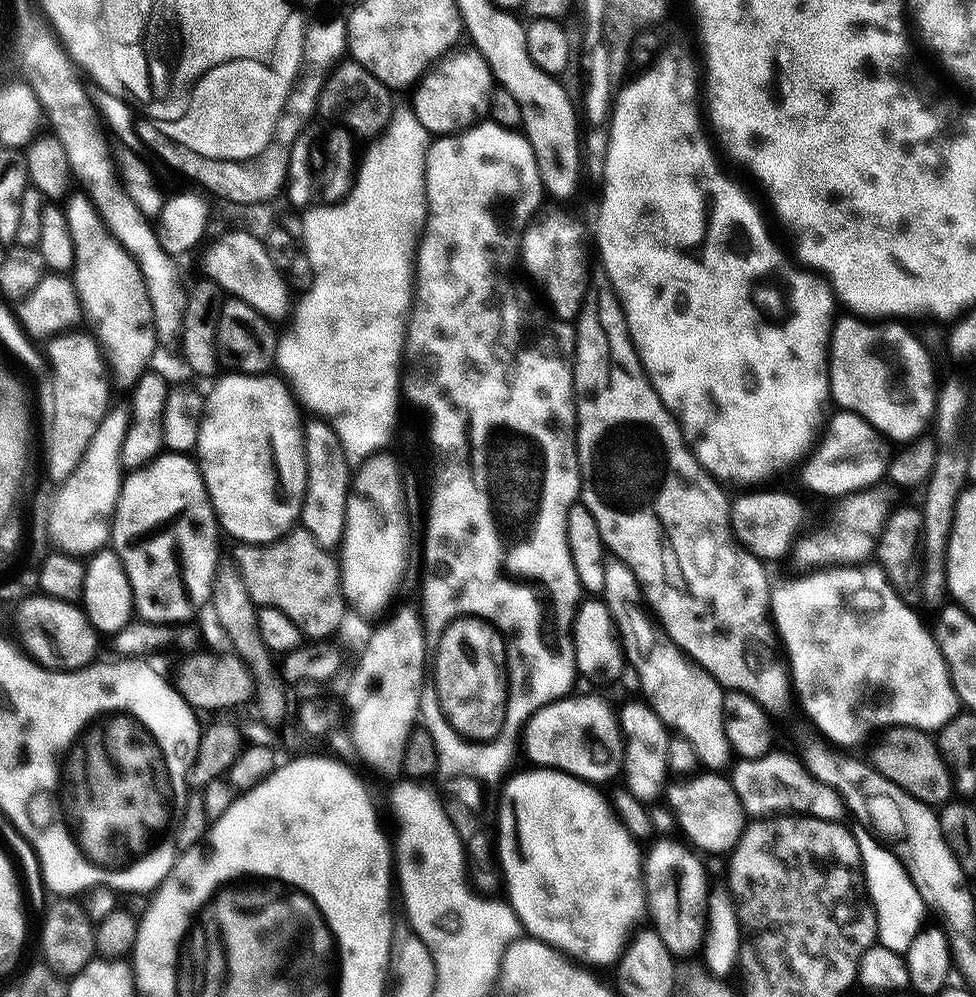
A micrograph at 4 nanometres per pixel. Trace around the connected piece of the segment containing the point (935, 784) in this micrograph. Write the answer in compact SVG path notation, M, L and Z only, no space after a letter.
M892 726L883 736L884 741L873 750L870 757L872 767L886 778L890 778L894 786L902 786L906 794L918 798L923 804L943 806L953 799L952 773L948 771L948 764L940 754L937 741L933 737L931 740L928 737L931 735L925 729Z

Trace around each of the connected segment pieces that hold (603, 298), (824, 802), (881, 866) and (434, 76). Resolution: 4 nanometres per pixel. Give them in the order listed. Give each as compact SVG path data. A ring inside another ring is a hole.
M603 270L597 271L597 276L595 273L594 286L589 287L588 293L584 296L584 305L580 307L580 314L574 321L574 327L576 354L572 361L572 395L576 401L576 456L580 460L579 503L584 504L586 510L590 510L590 514L594 514L594 522L598 522L598 534L602 534L605 549L615 559L630 566L630 570L638 578L647 607L654 613L667 639L675 642L687 654L688 659L702 665L721 688L746 694L756 701L769 717L782 715L791 704L794 704L793 683L789 669L782 659L778 636L774 631L774 621L770 615L770 583L768 584L768 572L764 569L767 568L765 561L741 546L732 533L730 496L720 489L723 487L696 461L696 453L685 440L679 420L669 412L652 383L648 381L640 356L632 344L632 335L628 332L624 307L621 306L620 299L617 298L616 291L612 289L612 283Z
M776 750L769 751L766 756L759 756L753 760L737 759L730 768L730 779L738 798L742 802L745 813L752 818L763 818L779 813L784 800L791 811L796 814L817 816L823 820L839 821L844 812L844 804L835 787L815 780L800 760L787 760L779 756ZM737 763L737 764L736 764ZM736 764L736 765L735 765Z
M864 824L855 825L852 833L858 842L860 862L864 866L866 896L871 900L873 908L876 909L878 943L890 950L904 954L910 946L911 940L925 923L923 920L926 909L914 882L910 882L908 872L900 865L900 861L893 854L891 847L881 843L870 831L869 825Z
M475 50L468 52L453 51L451 54L436 61L435 65L428 69L420 77L411 93L411 111L415 112L418 122L426 126L429 134L455 134L471 128L477 122L483 121L488 116L488 108L492 104L492 93L494 91L494 81L490 66L482 58L482 54Z

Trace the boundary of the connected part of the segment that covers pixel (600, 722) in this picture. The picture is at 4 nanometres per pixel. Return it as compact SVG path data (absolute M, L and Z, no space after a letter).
M572 694L561 700L540 707L522 730L522 752L533 765L555 768L587 780L597 786L603 780L612 780L621 775L624 767L625 739L621 736L619 719L615 711L598 696Z

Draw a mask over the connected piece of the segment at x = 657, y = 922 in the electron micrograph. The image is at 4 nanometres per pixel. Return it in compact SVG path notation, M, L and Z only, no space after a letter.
M660 840L649 852L647 849L642 860L642 871L646 912L650 920L652 916L651 927L660 935L662 942L666 942L673 957L691 957L688 955L703 945L706 931L710 876L705 871L703 859L687 843Z

